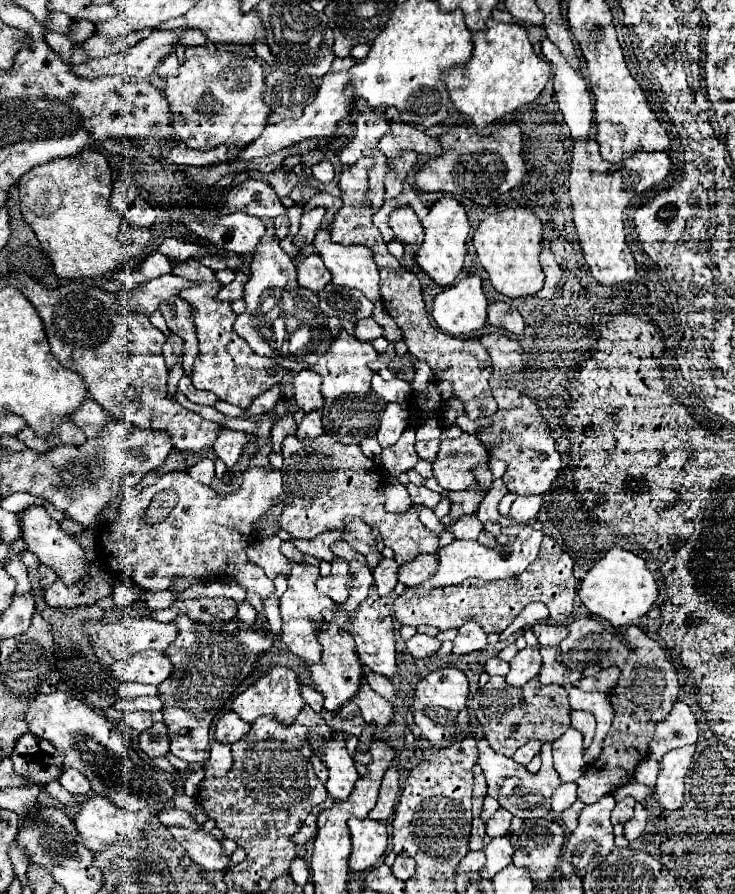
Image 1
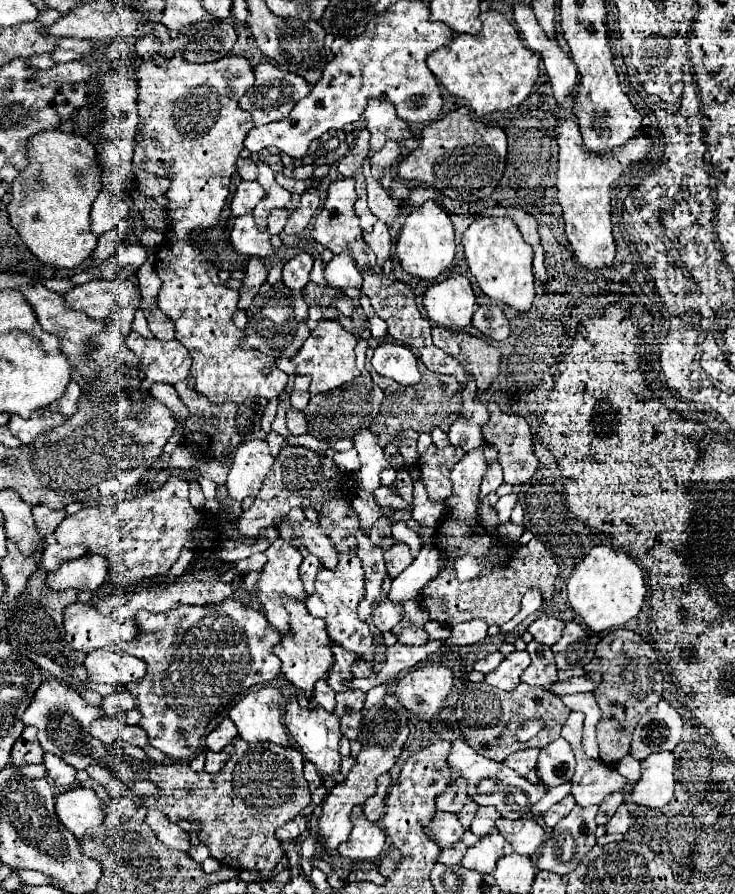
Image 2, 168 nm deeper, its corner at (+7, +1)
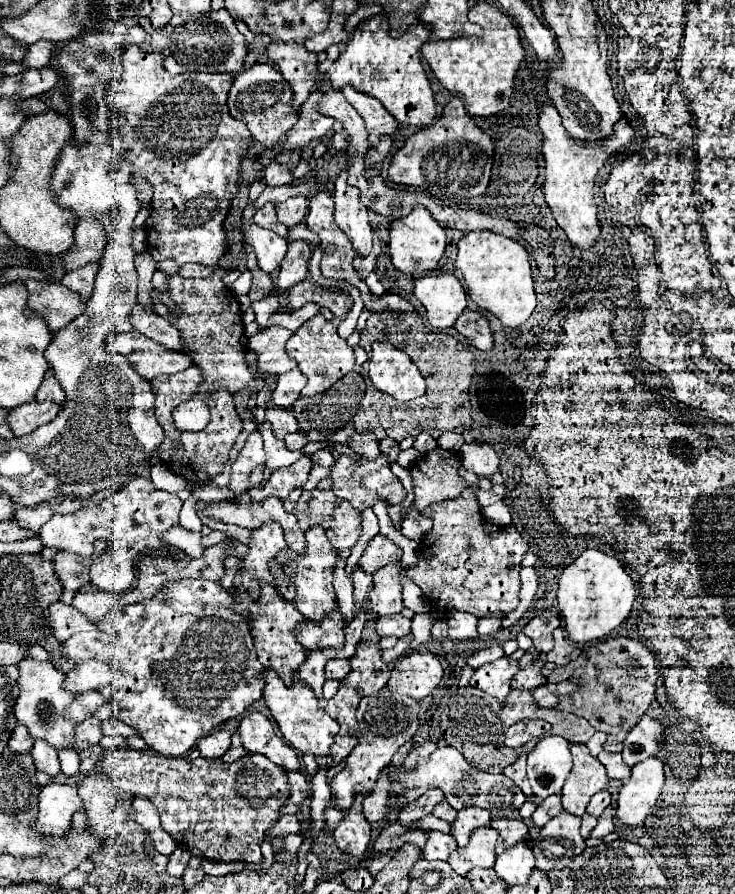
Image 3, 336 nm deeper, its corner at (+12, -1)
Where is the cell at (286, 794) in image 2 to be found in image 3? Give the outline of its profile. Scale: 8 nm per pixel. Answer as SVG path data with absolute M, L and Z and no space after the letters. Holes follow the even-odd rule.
M108 749L102 757L102 771L126 793L134 797L150 799L162 821L162 829L168 831L178 845L198 847L202 855L210 861L242 861L242 863L256 863L260 865L262 851L260 845L264 843L264 831L270 829L280 819L280 809L286 805L290 795L288 773L282 773L278 765L274 765L268 757L258 753L246 753L234 763L224 763L222 759L208 761L198 757L194 761L188 759L170 759L160 757L144 751L134 749Z

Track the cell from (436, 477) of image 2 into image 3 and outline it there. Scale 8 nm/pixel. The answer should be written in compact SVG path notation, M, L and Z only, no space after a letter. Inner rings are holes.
M442 447L424 453L416 465L412 465L410 475L414 479L414 505L426 509L432 503L440 503L458 497L468 483L460 477L460 459L456 451L446 451Z

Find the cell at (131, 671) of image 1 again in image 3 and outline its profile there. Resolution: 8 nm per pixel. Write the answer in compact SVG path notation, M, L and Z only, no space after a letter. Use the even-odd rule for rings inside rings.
M88 659L76 665L64 681L64 687L72 693L86 693L106 685L106 661Z

